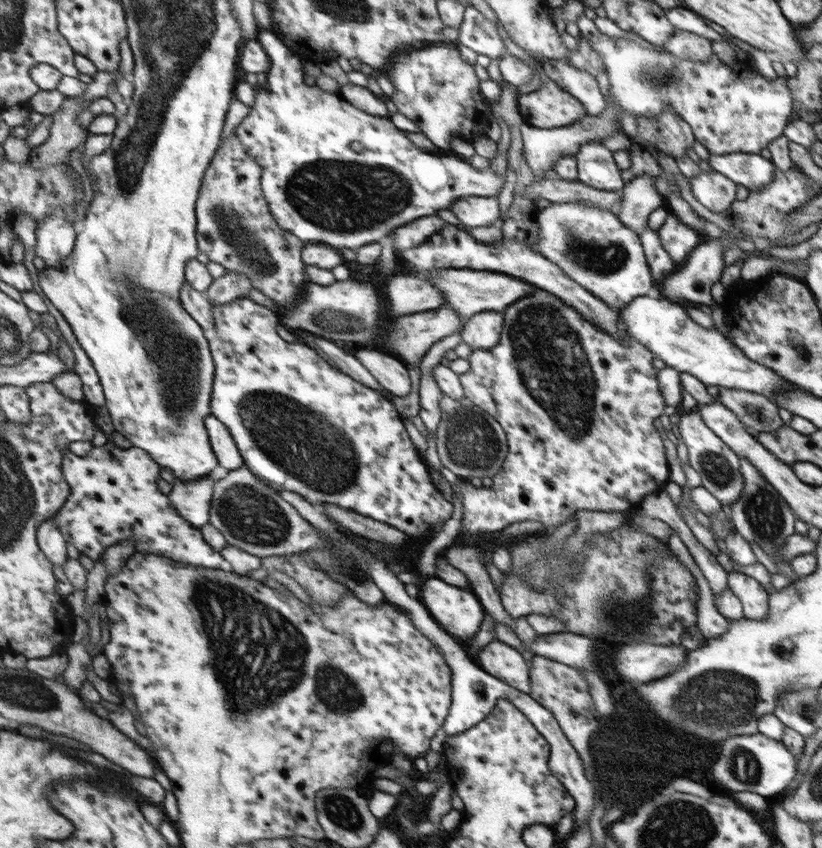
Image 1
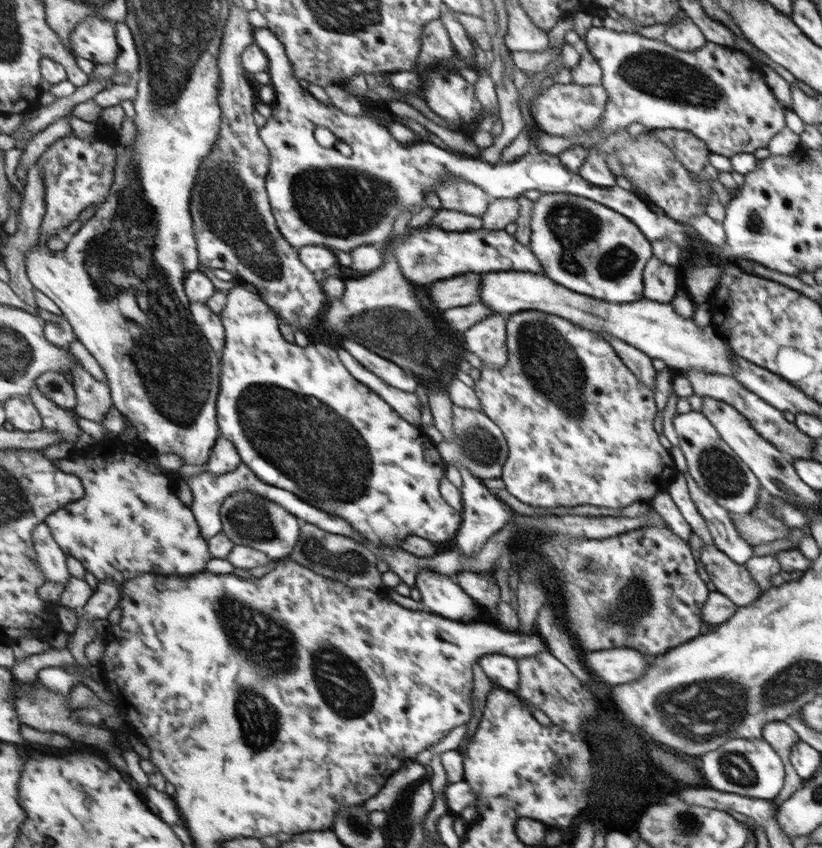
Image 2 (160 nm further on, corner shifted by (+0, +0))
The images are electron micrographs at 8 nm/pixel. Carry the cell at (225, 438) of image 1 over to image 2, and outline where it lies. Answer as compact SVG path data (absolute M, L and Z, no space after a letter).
M224 436L217 439L212 456L205 464L205 470L209 477L220 477L225 474L234 474L241 463L243 459L236 444Z

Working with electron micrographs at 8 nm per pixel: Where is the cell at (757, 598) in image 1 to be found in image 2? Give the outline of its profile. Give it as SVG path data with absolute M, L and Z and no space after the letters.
M713 544L699 548L703 573L713 582L715 591L724 594L737 607L749 606L761 594L743 565L733 562Z

